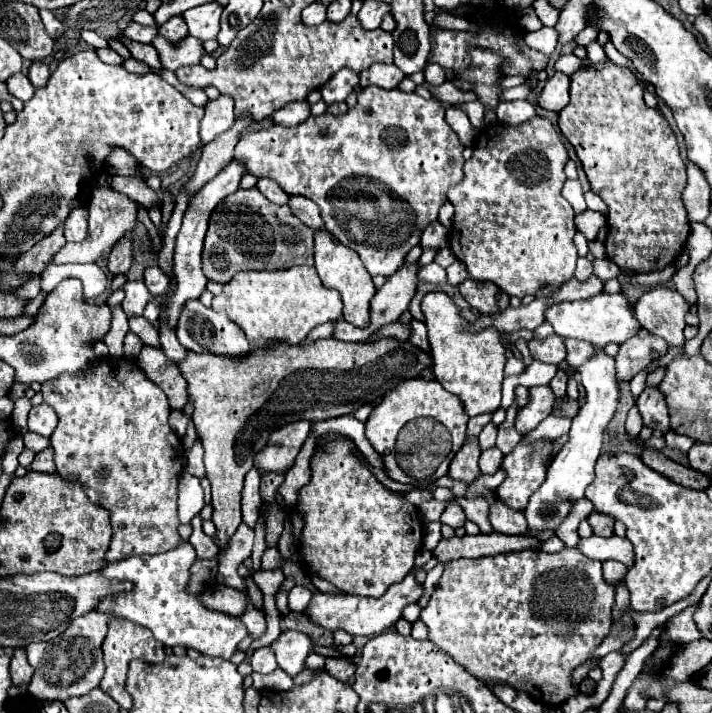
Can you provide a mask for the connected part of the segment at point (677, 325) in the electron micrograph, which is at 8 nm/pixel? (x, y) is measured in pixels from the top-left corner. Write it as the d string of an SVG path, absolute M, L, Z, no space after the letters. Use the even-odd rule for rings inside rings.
M665 285L653 287L651 291L643 293L643 297L635 303L635 317L639 319L639 323L651 335L663 337L671 347L671 353L658 363L660 366L647 367L648 374L658 367L667 366L671 359L675 359L675 355L681 353L681 347L685 345L683 329L687 311L689 303L685 301L685 297Z

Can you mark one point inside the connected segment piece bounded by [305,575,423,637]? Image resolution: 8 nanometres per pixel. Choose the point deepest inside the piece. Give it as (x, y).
(357, 615)

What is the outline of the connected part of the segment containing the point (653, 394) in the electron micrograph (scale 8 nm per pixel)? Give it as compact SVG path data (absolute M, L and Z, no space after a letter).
M645 389L639 399L637 399L637 407L643 419L643 427L649 429L659 429L659 431L669 431L669 413L667 413L667 405L663 395L659 393L659 389Z

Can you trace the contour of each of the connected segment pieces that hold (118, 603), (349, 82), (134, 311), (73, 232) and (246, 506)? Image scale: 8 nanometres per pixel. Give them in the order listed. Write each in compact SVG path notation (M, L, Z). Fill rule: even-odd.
M183 543L167 553L129 557L129 559L107 565L103 569L103 575L107 575L109 579L131 581L133 591L103 599L97 611L115 613L115 615L121 615L123 619L129 619L137 625L147 627L155 635L155 639L167 647L175 647L175 645L195 647L203 655L229 659L235 653L237 643L249 633L239 617L233 617L223 611L207 609L199 601L199 595L187 593L187 583L191 575L189 567L193 565L195 559L197 557L195 557L193 545Z
M345 67L343 71L337 71L337 75L321 87L323 101L327 105L335 101L345 101L345 97L355 89L355 85L359 85L359 75L355 75L355 71Z
M127 281L123 285L123 289L127 293L125 301L121 303L123 311L127 313L127 317L141 317L147 301L151 297L149 291L147 291L147 287L143 285L143 281Z
M77 207L65 221L65 239L83 241L87 237L87 207Z
M251 469L245 475L243 491L241 491L241 513L243 521L251 527L255 527L257 517L259 517L259 507L261 507L261 495L259 495L259 471Z

